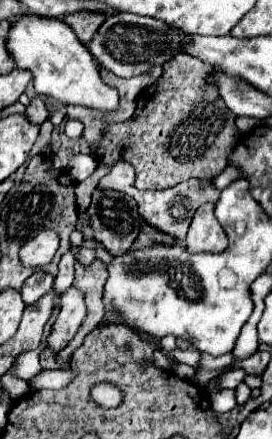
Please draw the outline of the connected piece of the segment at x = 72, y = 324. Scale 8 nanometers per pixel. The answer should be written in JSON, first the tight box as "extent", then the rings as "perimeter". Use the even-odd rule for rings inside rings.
{"extent":[45,286,87,352],"perimeter":[[[71,286],[67,292],[61,294],[61,306],[59,306],[55,322],[47,334],[45,346],[55,352],[63,350],[67,346],[67,342],[75,336],[85,314],[87,314],[87,306],[83,302],[83,294]]]}

